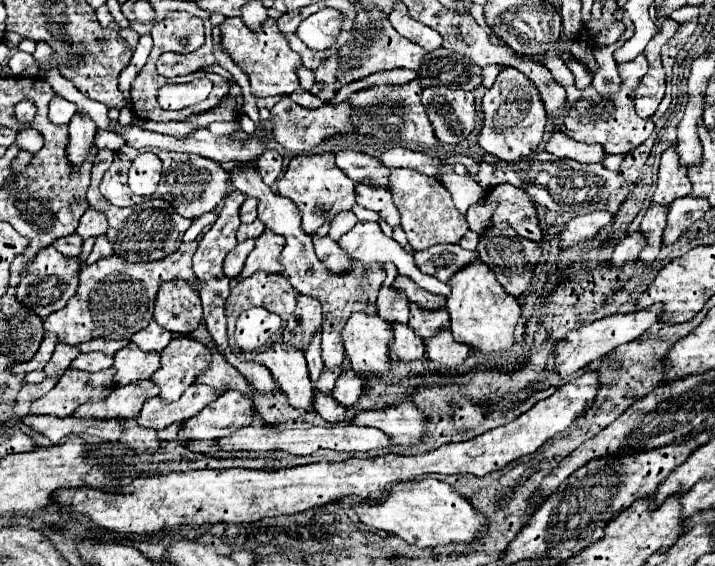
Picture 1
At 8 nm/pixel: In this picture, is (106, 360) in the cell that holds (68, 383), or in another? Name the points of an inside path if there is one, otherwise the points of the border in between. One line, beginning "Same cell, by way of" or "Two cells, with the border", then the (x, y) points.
Two cells, with the border (70, 367), (85, 372), (103, 371), (104, 369), (109, 369), (110, 367), (112, 367)

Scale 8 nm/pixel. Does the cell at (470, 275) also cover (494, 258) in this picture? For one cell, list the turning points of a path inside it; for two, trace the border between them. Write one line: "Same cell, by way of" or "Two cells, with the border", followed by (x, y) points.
Two cells, with the border (479, 258), (490, 269), (495, 270), (496, 279), (500, 281), (506, 293), (521, 299)

